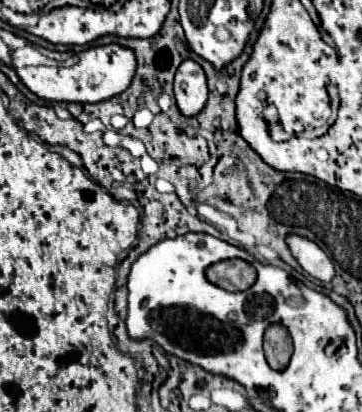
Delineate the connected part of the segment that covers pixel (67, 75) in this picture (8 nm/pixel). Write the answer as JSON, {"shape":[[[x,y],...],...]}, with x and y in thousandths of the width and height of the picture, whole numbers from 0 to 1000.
{"shape":[[[307,104],[307,109],[273,109],[273,114],[246,114],[215,133],[218,146],[196,163],[64,163],[47,167],[58,197],[113,240],[130,245],[207,245],[207,250],[273,250],[290,240],[307,240],[329,231],[356,211],[356,201],[373,182],[378,148],[373,129],[340,109]]]}

